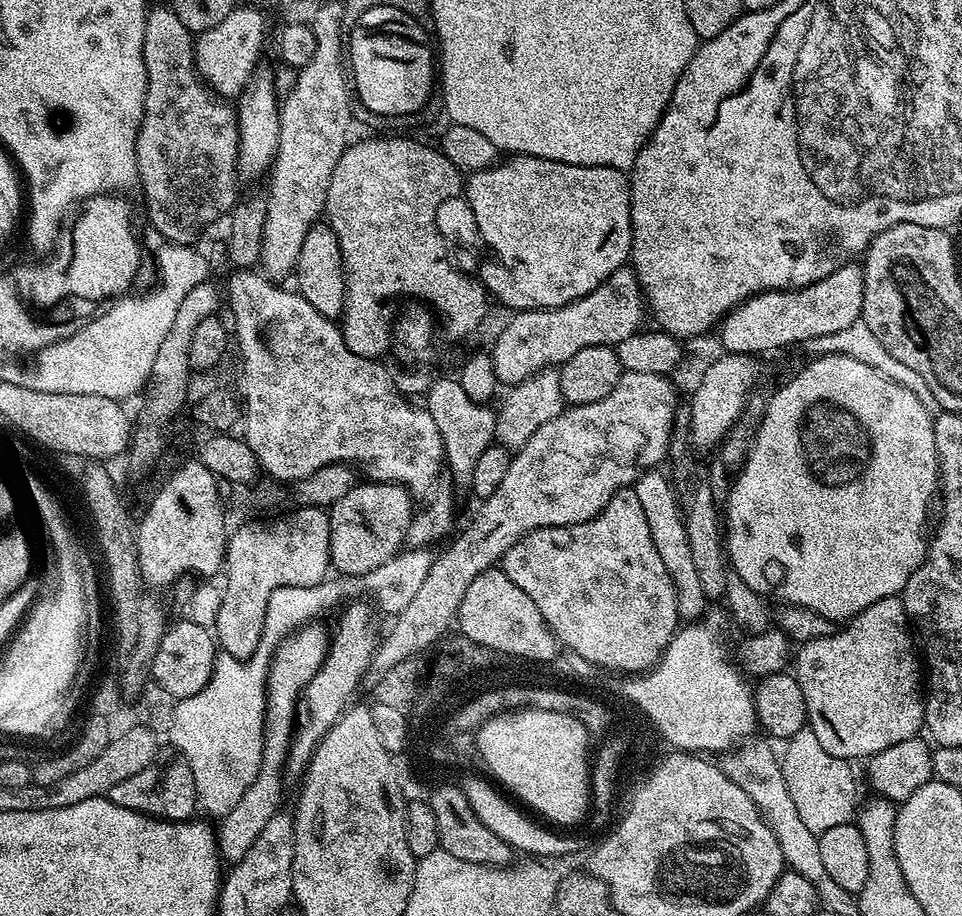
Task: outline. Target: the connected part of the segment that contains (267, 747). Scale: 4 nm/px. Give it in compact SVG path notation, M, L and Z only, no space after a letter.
M309 622L285 638L272 656L272 665L268 667L262 766L250 790L246 790L246 794L238 798L238 806L234 806L234 810L219 817L218 827L215 829L216 850L225 865L231 866L246 858L246 850L254 846L258 834L262 834L263 828L270 823L270 818L274 818L274 814L281 811L280 799L284 796L288 748L292 745L292 733L296 727L296 705L299 704L300 695L310 678L314 678L314 674L318 674L318 670L324 665L329 639L329 629L324 629L320 622Z

